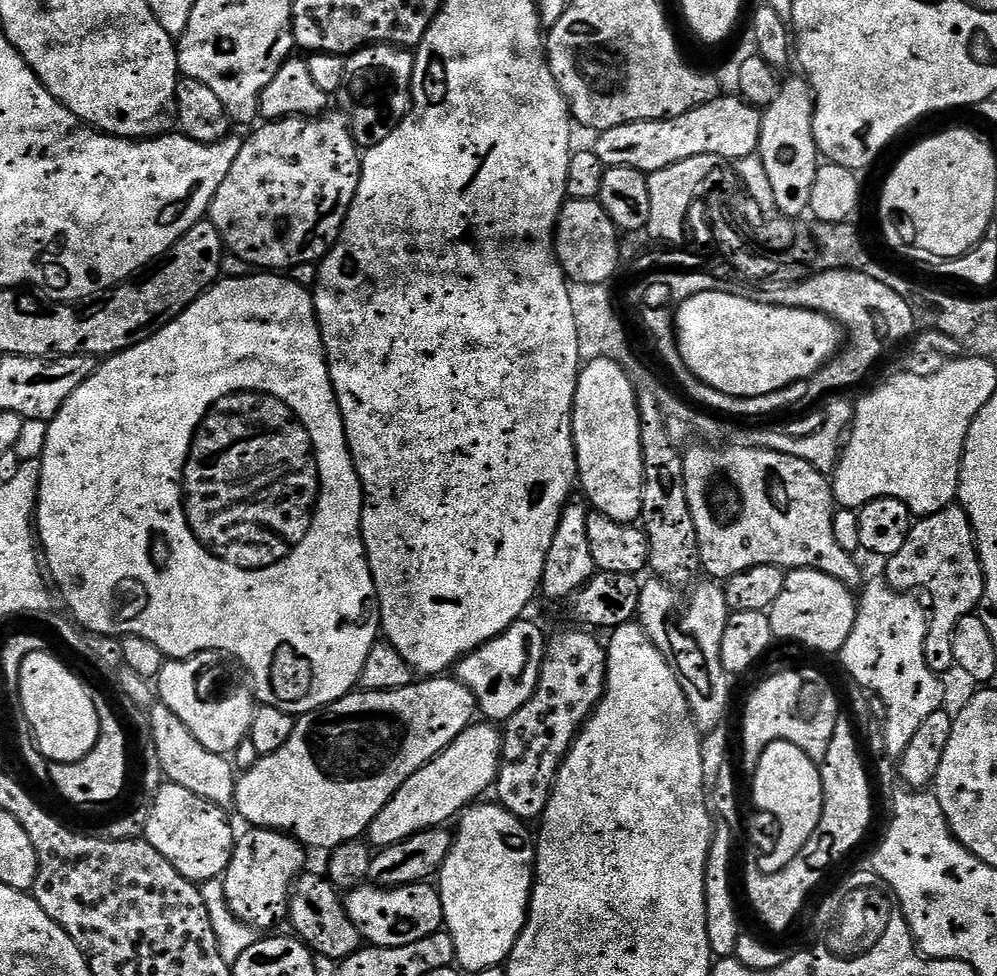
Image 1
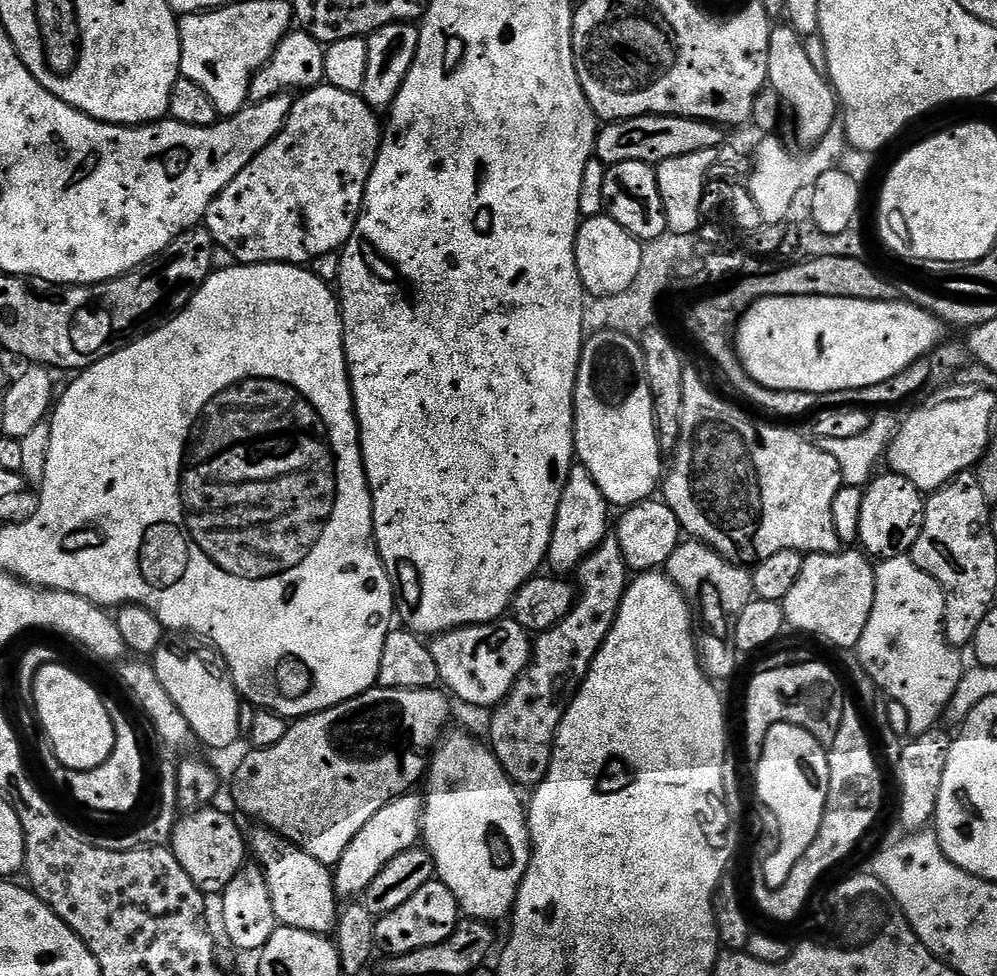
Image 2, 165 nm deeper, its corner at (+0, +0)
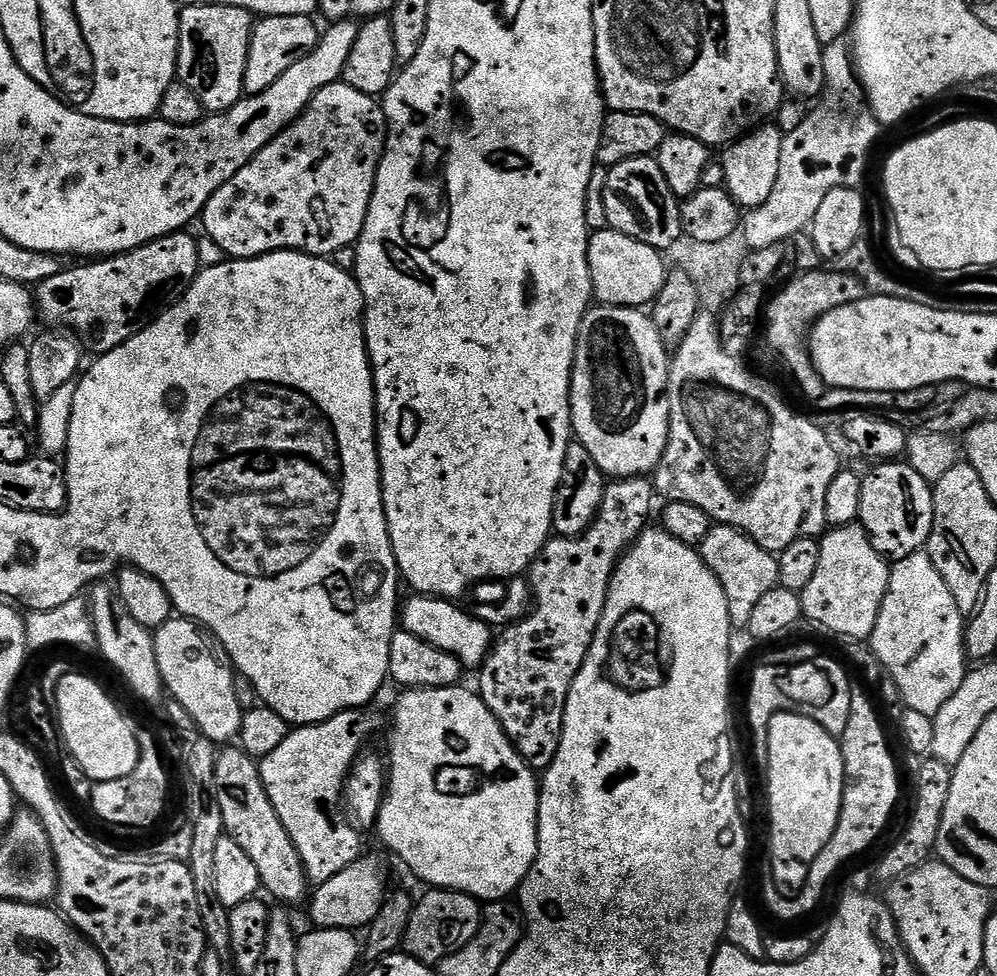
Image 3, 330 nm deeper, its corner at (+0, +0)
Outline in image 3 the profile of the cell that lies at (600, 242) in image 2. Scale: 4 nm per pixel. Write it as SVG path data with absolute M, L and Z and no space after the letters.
M592 232L588 238L588 265L593 297L610 308L639 308L651 305L658 298L666 275L665 257L661 249L646 246L621 232Z

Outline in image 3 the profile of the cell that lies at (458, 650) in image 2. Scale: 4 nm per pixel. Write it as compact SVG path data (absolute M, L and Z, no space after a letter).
M409 595L409 600L402 604L403 631L414 634L414 638L422 638L422 642L430 642L430 646L438 646L438 650L446 650L446 654L454 654L465 669L476 670L483 664L494 643L493 629L483 624L471 611L463 612L455 608L451 599L442 596Z

